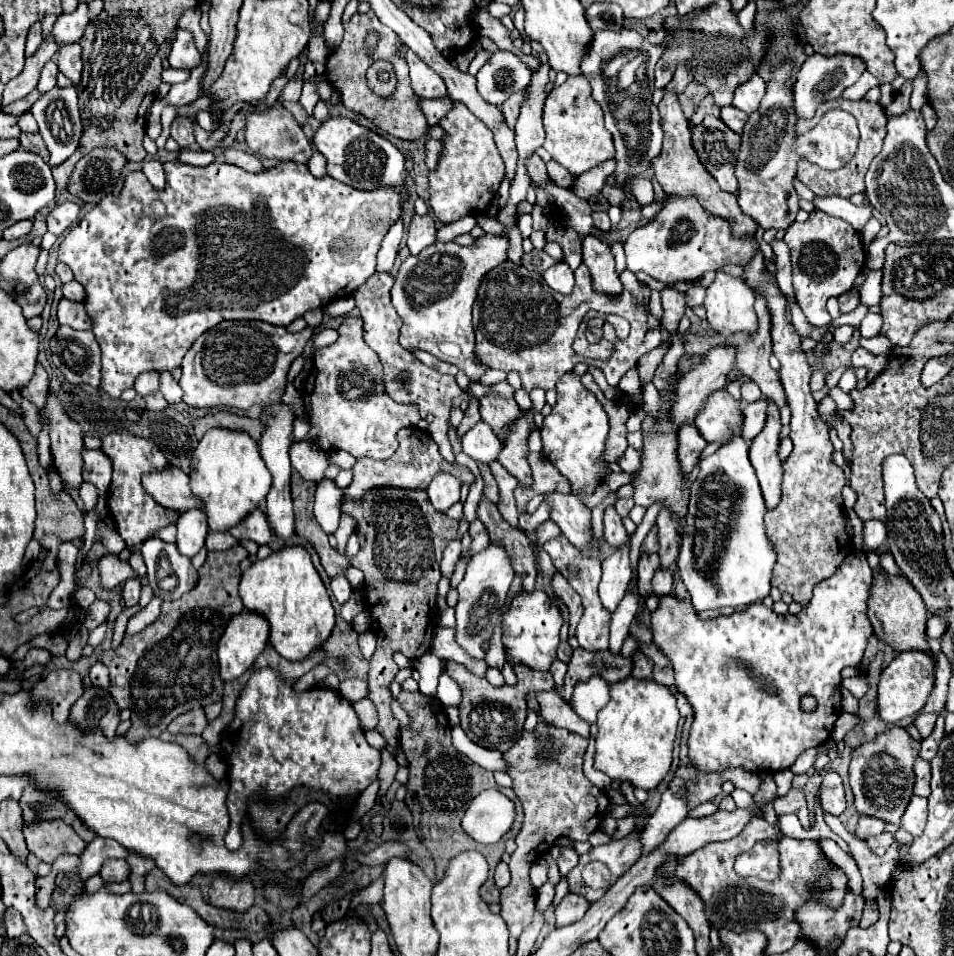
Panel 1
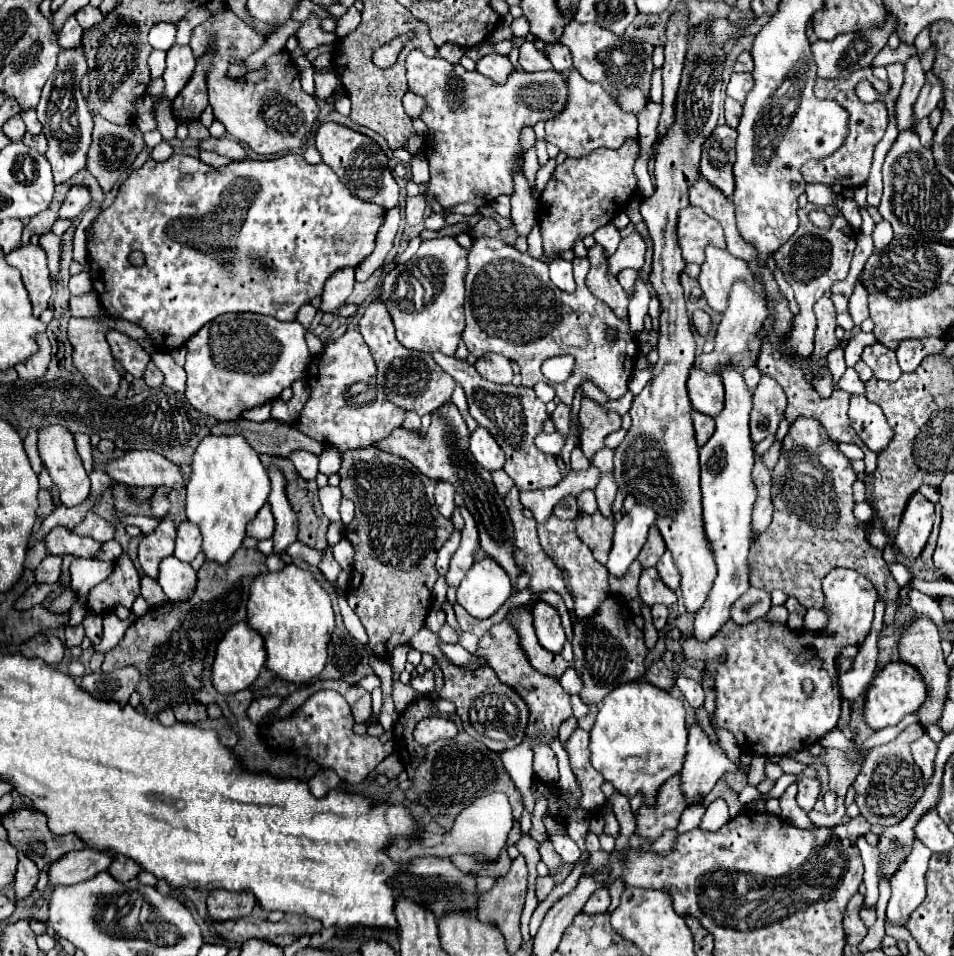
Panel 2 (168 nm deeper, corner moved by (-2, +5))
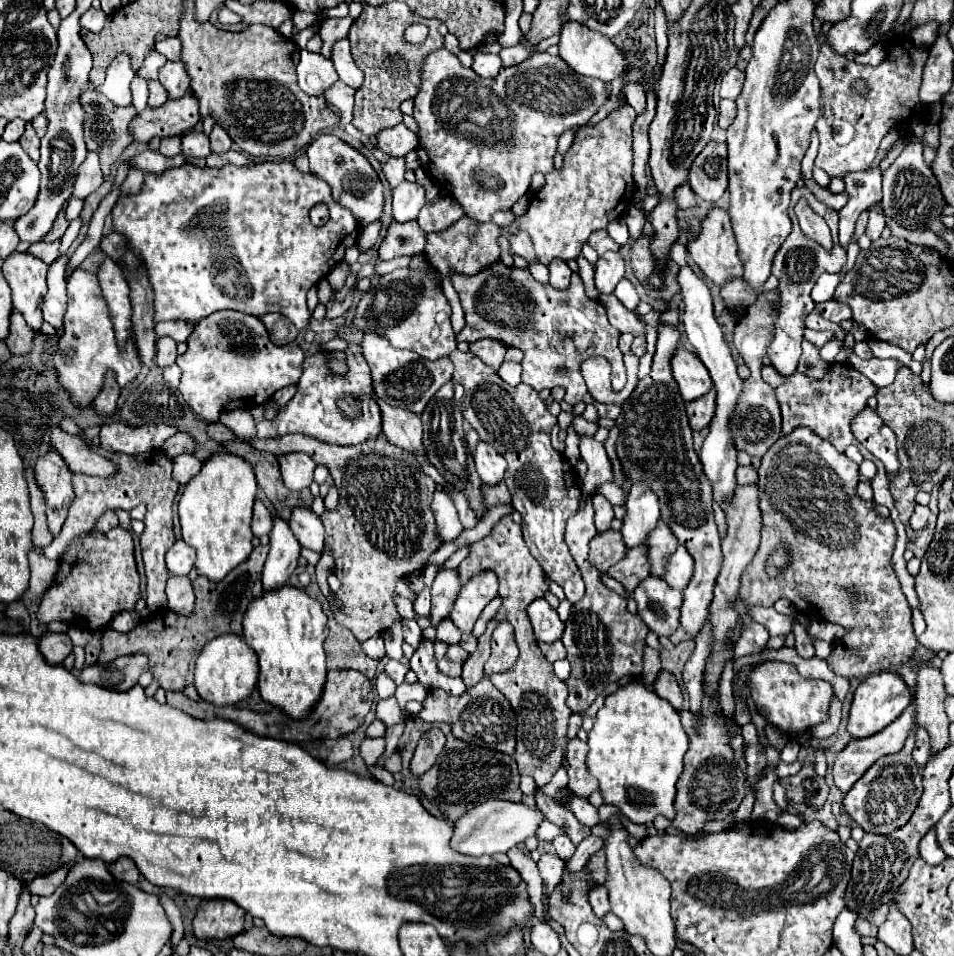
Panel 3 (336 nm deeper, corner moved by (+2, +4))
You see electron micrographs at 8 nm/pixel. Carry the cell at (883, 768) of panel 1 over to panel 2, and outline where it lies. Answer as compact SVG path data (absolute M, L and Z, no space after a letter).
M910 724L892 742L868 750L866 760L862 764L862 770L854 782L854 790L856 790L856 804L860 808L860 814L870 824L894 826L894 824L902 822L910 814L912 806L924 794L926 784L924 784L922 772L910 754L910 744L914 740L918 740L922 734L924 734L924 728L920 724Z

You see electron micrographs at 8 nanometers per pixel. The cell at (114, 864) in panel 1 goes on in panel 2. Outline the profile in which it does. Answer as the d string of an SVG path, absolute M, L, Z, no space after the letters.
M114 856L108 872L118 880L118 882L128 882L128 880L134 880L138 874L140 874L140 864L134 862L132 858L124 858L124 856Z

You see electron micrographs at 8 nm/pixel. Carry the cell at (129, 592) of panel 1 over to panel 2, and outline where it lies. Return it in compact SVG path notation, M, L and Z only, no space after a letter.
M122 552L114 562L110 576L88 592L86 608L94 614L108 614L108 610L118 604L132 608L136 596L140 596L140 574L128 554Z

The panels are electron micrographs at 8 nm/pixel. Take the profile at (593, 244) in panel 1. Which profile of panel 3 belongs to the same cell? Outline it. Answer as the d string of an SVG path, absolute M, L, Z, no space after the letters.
M600 293L598 295L598 301L606 307L608 311L608 321L620 331L620 333L632 333L634 337L636 335L644 335L644 327L640 325L640 321L634 317L634 313L630 313L614 293L610 295L604 295Z

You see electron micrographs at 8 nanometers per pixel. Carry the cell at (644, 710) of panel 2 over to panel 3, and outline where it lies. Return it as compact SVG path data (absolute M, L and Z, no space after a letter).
M630 683L620 687L616 693L610 693L604 699L596 715L596 723L588 733L588 771L600 781L600 793L604 803L612 803L620 807L620 811L634 823L652 823L656 815L666 815L672 819L674 815L674 795L676 781L682 773L682 759L688 751L688 735L680 723L680 713L664 699L660 699L654 691L646 689L640 683Z

